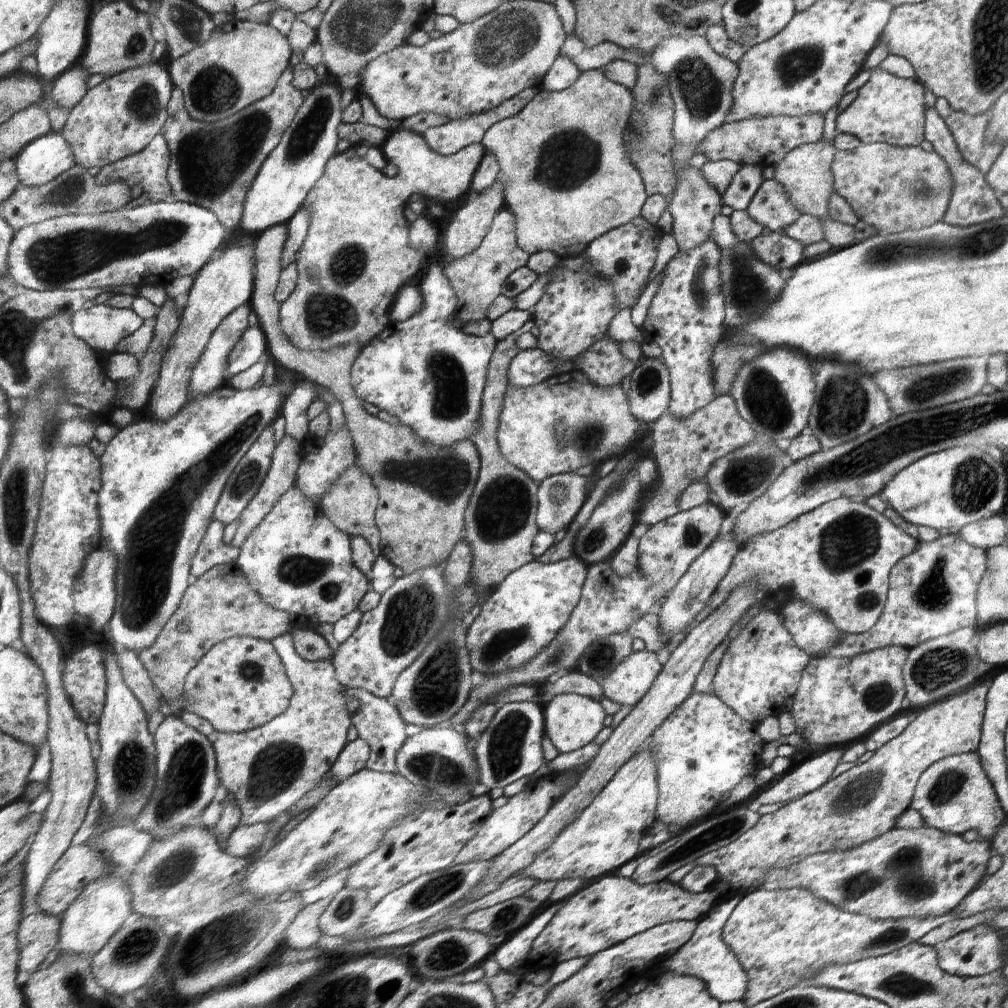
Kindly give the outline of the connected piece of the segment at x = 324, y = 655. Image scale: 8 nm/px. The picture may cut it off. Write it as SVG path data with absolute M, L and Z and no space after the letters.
M293 626L290 632L294 638L296 652L304 660L326 660L326 662L332 662L335 652L331 648L328 640L320 636L320 633L317 633L313 629L296 629Z

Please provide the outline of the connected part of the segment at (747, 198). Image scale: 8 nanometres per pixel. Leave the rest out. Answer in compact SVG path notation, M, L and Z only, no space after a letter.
M745 164L732 179L731 186L723 192L723 204L734 211L746 211L756 191L763 184L763 169L756 165Z

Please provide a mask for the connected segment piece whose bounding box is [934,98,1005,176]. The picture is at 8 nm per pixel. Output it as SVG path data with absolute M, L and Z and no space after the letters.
M936 98L934 108L950 129L962 158L986 176L1005 145L1004 142L988 144L986 132L991 114L970 116L953 109L945 98Z

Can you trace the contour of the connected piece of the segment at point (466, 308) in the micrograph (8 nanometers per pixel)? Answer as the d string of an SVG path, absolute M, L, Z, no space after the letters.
M504 207L495 216L486 238L474 252L460 260L444 263L443 272L458 294L458 310L454 315L460 322L476 322L487 318L488 308L500 296L506 278L520 266L527 266L529 254L518 246L515 224L514 214Z

